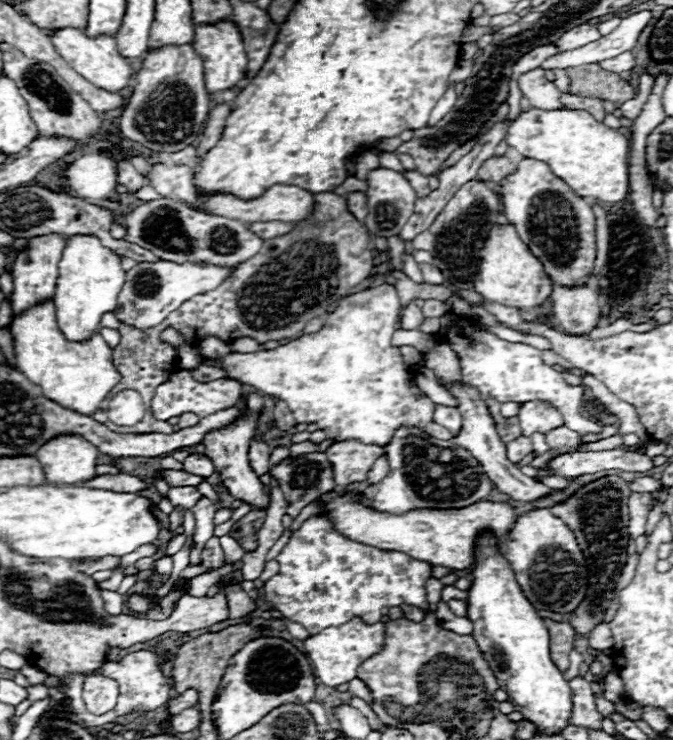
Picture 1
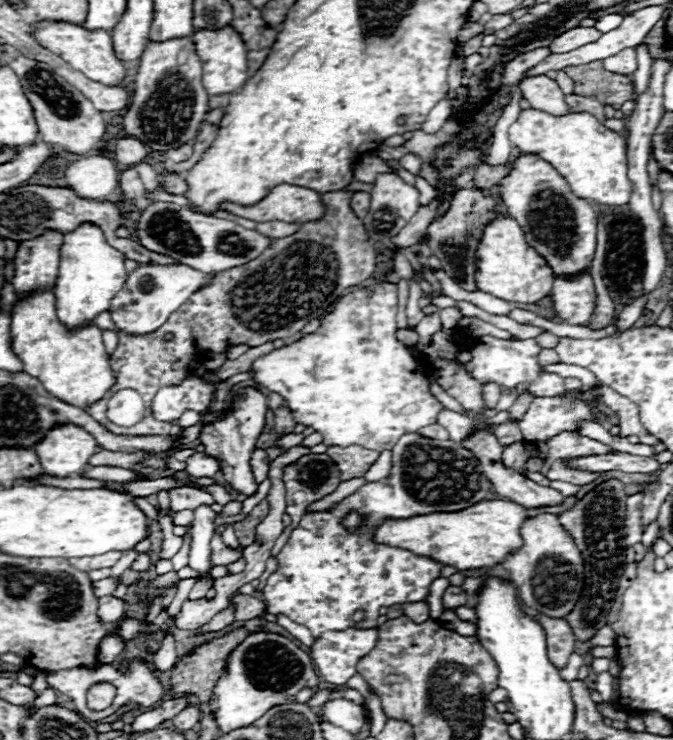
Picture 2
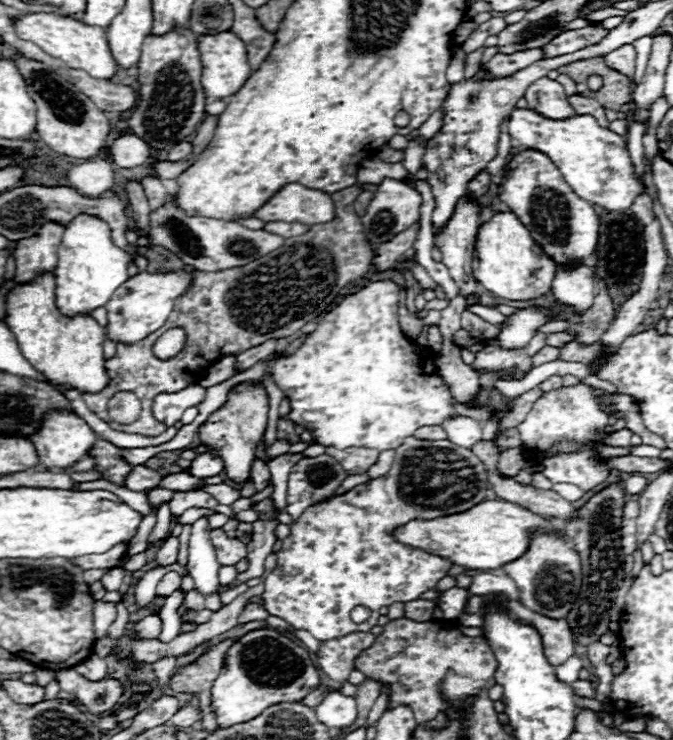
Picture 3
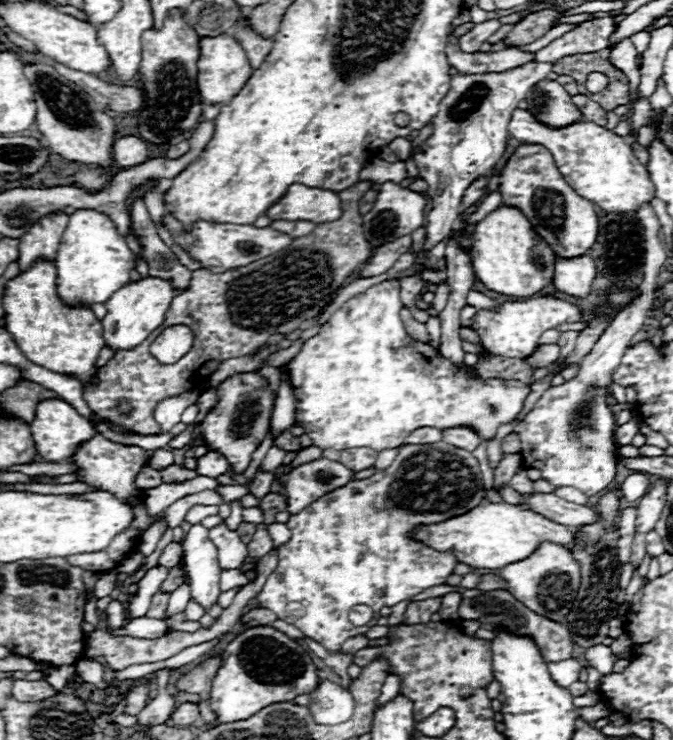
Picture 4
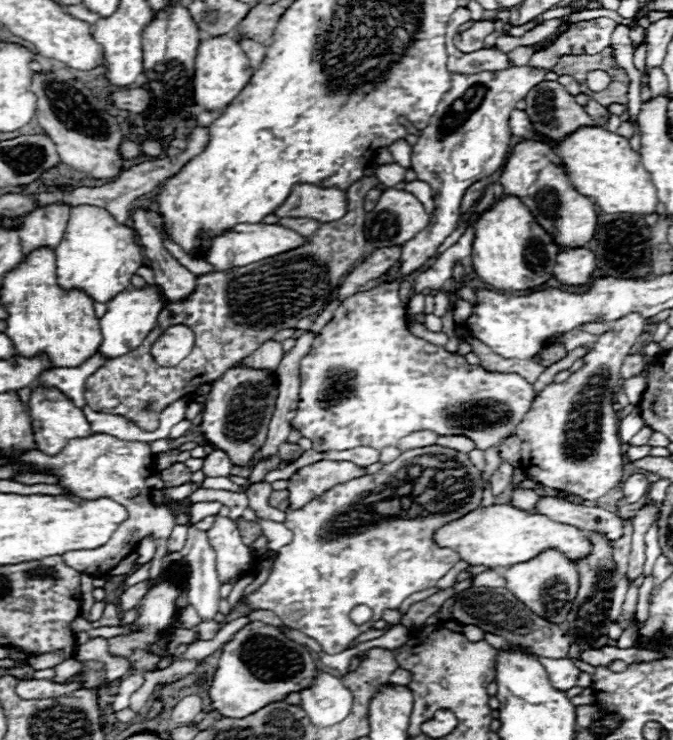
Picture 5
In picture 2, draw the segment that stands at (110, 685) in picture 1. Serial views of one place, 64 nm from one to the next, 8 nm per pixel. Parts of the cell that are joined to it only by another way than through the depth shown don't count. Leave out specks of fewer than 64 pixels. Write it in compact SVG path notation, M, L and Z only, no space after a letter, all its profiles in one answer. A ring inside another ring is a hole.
M96 684L88 690L88 706L92 710L102 710L112 704L114 686L112 684Z

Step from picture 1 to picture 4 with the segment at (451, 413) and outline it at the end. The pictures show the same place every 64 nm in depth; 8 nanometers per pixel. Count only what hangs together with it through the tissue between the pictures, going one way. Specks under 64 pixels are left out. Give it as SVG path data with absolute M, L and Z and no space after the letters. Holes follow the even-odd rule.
M459 426L444 432L444 442L452 444L456 448L464 448L466 452L472 452L478 448L480 436L467 426Z

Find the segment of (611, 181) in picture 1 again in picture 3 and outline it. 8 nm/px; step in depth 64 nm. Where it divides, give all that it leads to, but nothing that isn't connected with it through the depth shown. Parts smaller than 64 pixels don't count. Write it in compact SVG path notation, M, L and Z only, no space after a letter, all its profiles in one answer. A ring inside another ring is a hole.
M516 108L508 122L508 134L518 148L546 152L562 172L570 188L584 200L606 210L628 210L634 198L646 188L636 176L626 148L626 138L598 126L592 116L572 116L570 120L546 120L526 108Z

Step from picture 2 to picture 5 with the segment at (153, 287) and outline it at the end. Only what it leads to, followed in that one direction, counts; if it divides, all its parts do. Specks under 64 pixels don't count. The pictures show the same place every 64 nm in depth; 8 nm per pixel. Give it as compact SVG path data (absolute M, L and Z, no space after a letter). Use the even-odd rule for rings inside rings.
M146 286L142 290L130 290L130 292L120 292L114 296L114 300L108 306L108 312L100 318L100 332L102 332L102 344L98 352L106 358L118 358L122 354L128 354L130 350L138 348L146 334L154 328L156 316L162 312L164 302L160 300L158 292L152 286Z

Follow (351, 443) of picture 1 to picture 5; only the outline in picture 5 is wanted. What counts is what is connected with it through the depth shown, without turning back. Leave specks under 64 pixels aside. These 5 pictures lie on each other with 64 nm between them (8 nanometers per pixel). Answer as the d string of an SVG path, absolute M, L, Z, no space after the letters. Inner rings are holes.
M360 446L360 448L352 448L352 450L330 450L330 452L324 452L324 458L348 460L348 462L354 462L358 466L370 466L370 464L378 462L380 452L374 448L368 448L368 446Z

